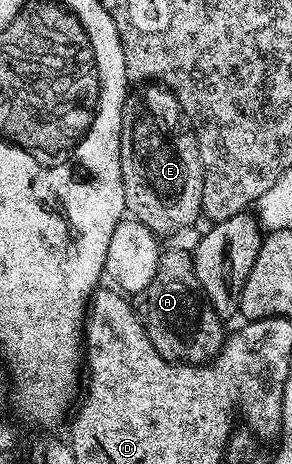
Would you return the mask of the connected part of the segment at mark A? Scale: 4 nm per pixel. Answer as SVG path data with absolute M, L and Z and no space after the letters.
M168 249L161 254L154 279L135 296L140 323L157 353L170 363L207 364L224 343L224 327L219 317L212 311L200 311L196 295L198 284L191 254Z

